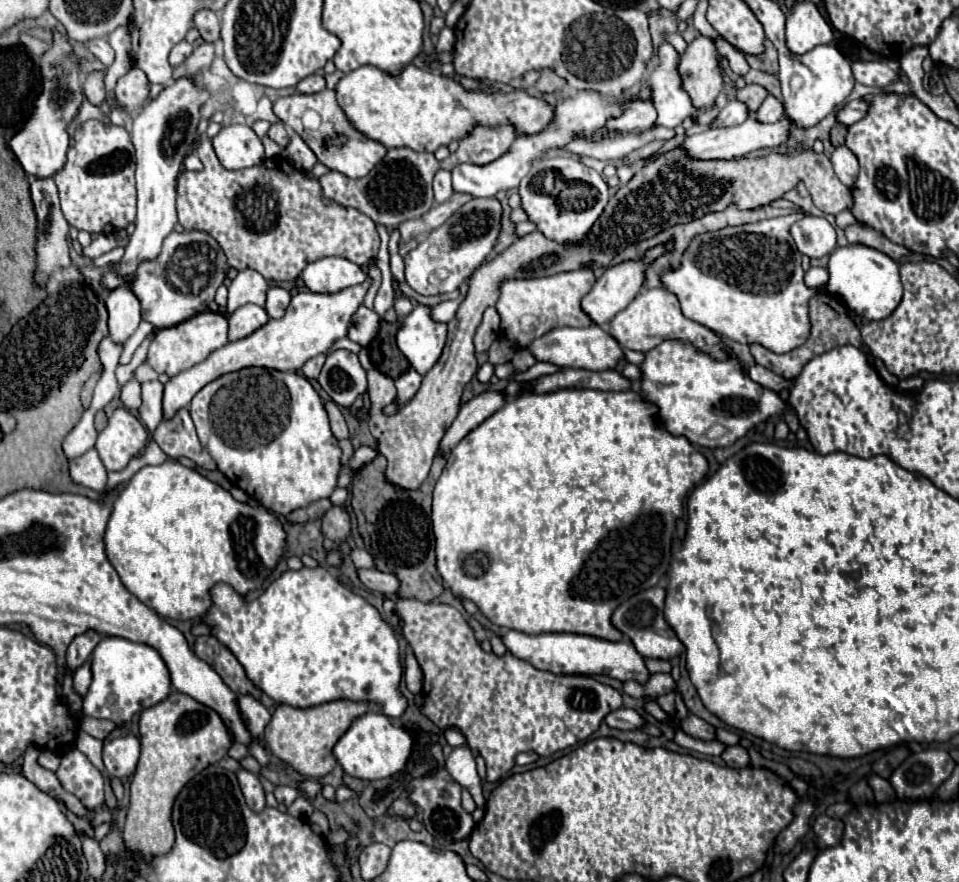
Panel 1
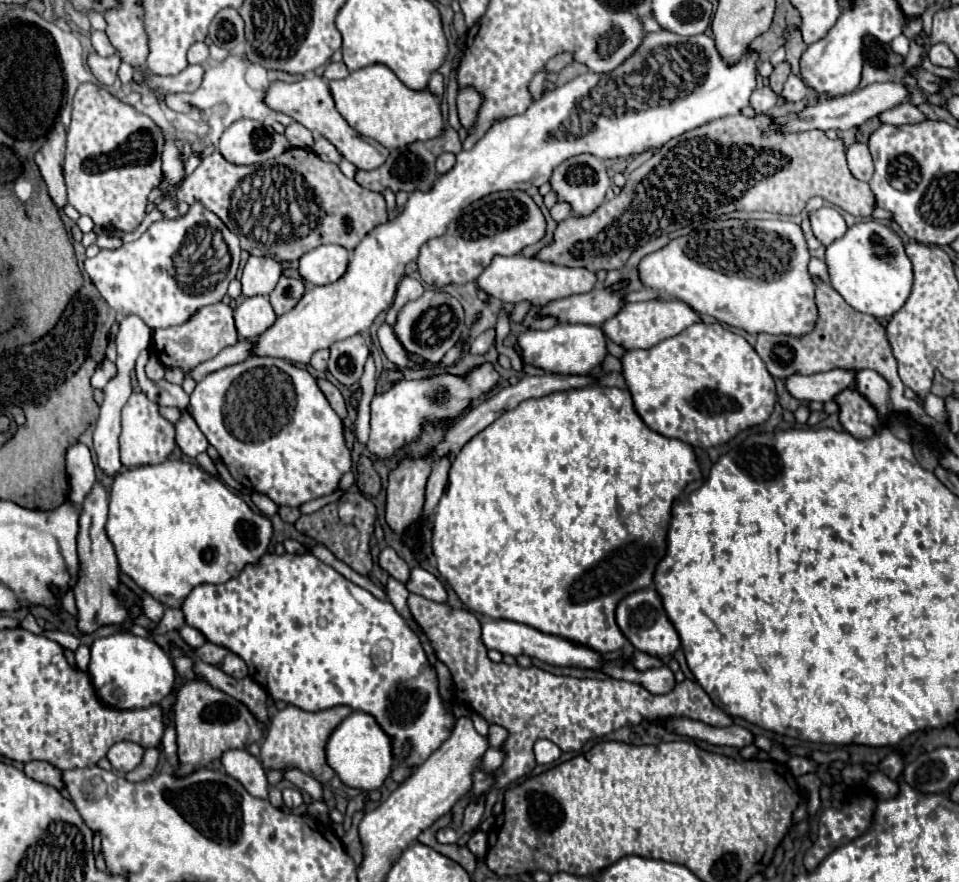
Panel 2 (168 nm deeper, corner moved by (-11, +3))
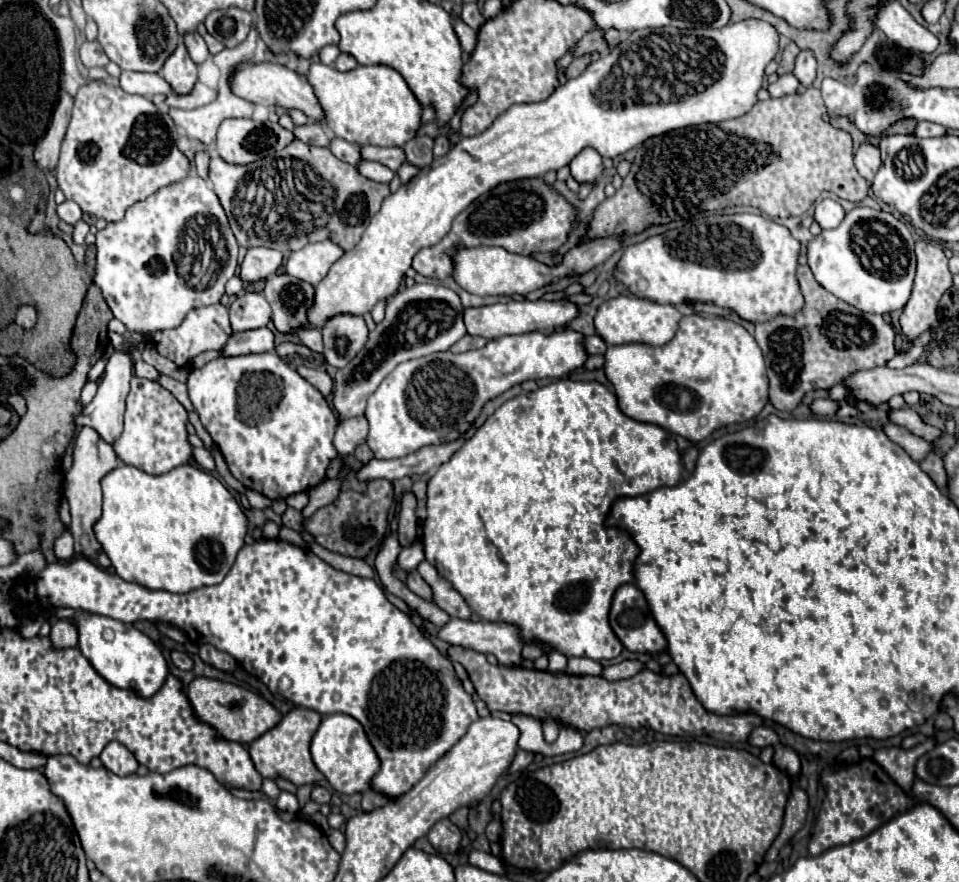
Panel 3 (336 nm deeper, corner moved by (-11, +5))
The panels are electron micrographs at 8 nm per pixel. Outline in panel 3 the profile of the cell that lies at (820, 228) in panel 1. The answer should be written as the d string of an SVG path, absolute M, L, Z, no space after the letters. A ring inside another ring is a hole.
M825 198L821 200L817 206L815 206L815 220L819 222L821 228L829 230L829 228L837 228L839 222L843 220L845 216L845 210L841 208L839 202L831 200L831 198Z

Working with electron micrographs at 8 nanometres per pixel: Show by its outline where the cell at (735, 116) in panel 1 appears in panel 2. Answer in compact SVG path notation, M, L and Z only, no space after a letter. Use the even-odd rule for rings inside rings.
M763 86L763 88L757 88L753 94L751 94L751 100L749 104L753 106L755 114L771 114L771 110L775 108L779 96L775 92L771 92L771 88Z

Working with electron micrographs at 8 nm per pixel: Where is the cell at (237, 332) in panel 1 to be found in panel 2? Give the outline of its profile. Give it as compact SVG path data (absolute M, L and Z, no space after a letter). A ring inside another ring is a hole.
M265 296L245 298L235 308L235 326L237 326L239 338L247 338L247 340L257 338L275 322L275 318L277 314Z

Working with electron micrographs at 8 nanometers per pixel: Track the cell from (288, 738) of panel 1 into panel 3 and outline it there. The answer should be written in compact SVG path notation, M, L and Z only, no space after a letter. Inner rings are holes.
M293 708L289 714L285 714L275 728L271 728L269 732L265 732L263 736L259 736L249 744L249 756L257 772L269 780L285 778L295 786L319 784L323 780L323 774L315 768L309 754L309 744L315 730L319 728L319 722L321 722L321 714L307 708Z

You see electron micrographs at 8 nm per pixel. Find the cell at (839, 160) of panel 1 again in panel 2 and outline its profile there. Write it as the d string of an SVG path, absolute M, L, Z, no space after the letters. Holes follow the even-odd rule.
M861 142L851 144L847 148L847 164L849 164L851 174L857 180L863 180L863 182L871 180L871 176L873 176L873 160L871 160L867 144L861 144Z

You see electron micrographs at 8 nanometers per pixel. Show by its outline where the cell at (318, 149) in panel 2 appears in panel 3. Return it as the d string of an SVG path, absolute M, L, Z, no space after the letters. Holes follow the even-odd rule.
M333 138L331 140L331 152L339 158L339 160L343 160L343 162L349 162L349 164L353 164L353 166L357 166L363 158L361 158L361 152L359 152L359 144L351 144L351 142L347 142L347 140L343 140L343 138Z

